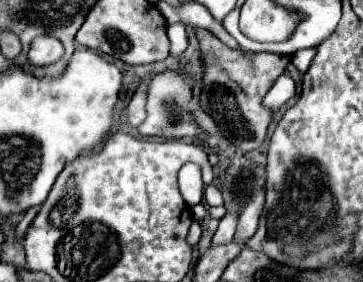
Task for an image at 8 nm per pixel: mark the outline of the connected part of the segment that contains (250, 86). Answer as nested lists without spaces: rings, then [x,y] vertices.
[[[194,29],[200,41],[202,55],[202,81],[200,81],[200,107],[216,121],[222,137],[242,151],[258,149],[272,121],[272,111],[262,105],[268,89],[286,71],[290,57],[274,53],[252,53],[242,49],[226,47],[206,29]]]

